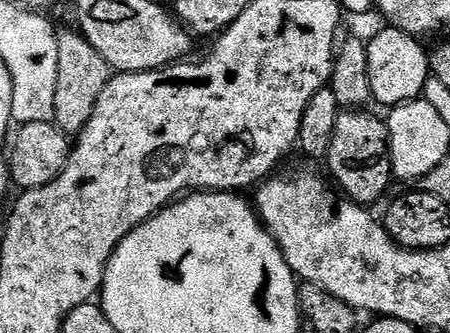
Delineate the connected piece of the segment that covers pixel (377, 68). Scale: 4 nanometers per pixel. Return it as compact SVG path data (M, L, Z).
M385 28L375 36L371 42L365 43L368 52L368 80L372 86L372 99L375 103L393 108L402 106L406 102L413 102L423 97L426 83L431 81L430 57L427 47L422 47L423 43L419 39L412 37L411 34L405 34L403 30Z

